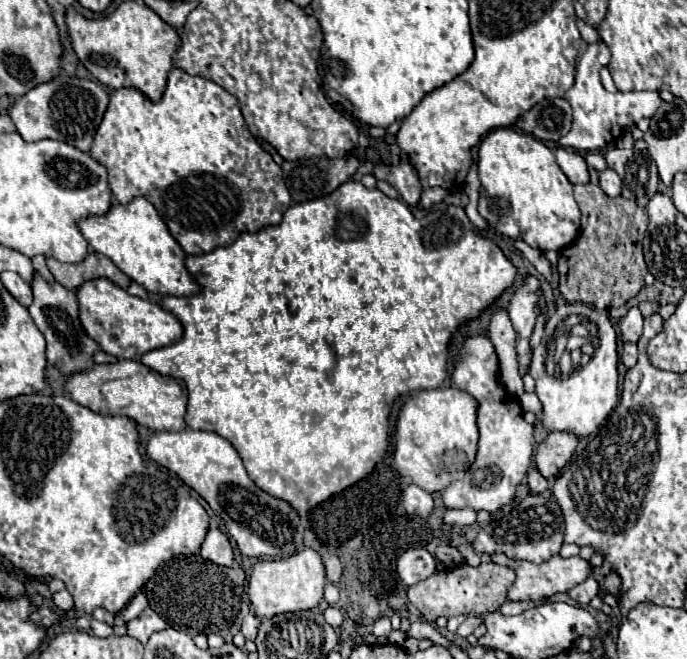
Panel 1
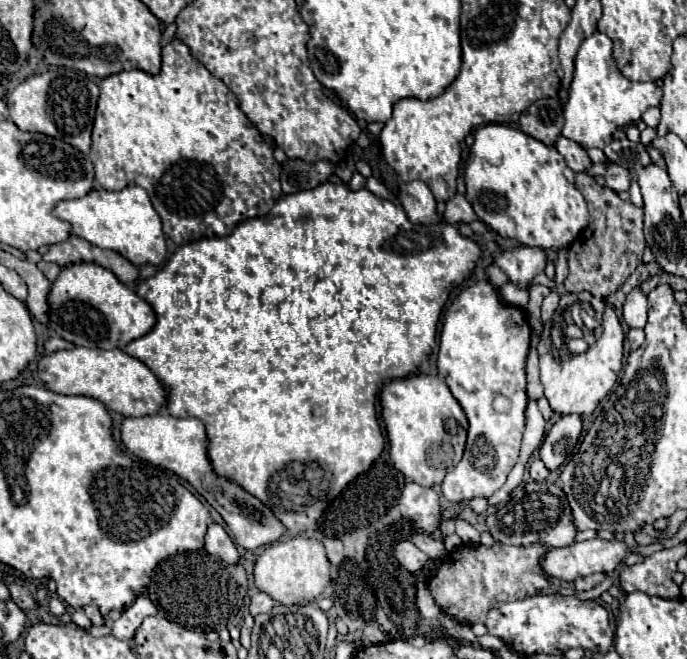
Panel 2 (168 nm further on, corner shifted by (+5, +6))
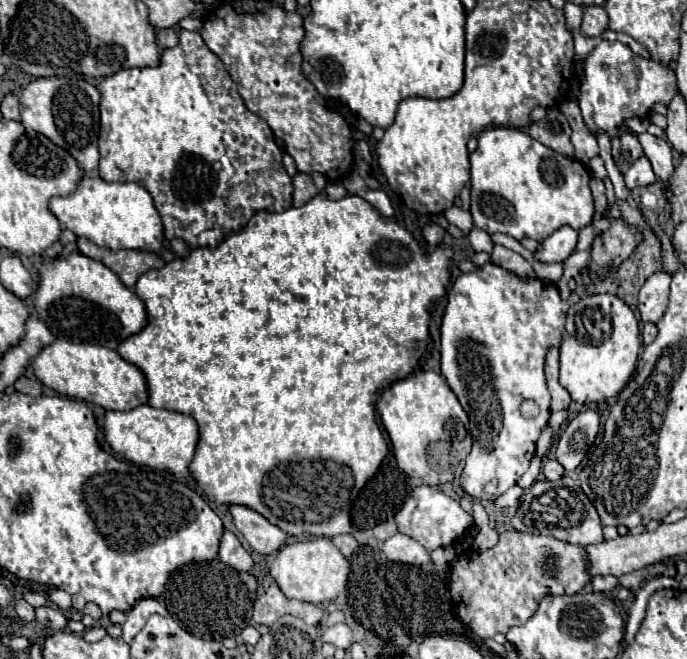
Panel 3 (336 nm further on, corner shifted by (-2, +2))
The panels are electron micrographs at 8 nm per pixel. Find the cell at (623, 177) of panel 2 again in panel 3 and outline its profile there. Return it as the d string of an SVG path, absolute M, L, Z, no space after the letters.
M643 156L641 160L635 160L631 164L631 168L623 174L625 176L625 186L629 190L633 188L643 188L643 186L649 186L655 182L655 176L653 176L653 170L651 170L651 164L649 160Z

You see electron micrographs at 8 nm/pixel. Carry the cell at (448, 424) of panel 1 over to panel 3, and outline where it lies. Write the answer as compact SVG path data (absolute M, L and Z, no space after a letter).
M419 372L403 380L397 380L381 394L377 402L377 412L381 414L381 422L391 438L397 466L407 476L419 478L423 484L429 484L429 486L441 486L445 482L453 482L461 474L465 466L465 456L471 450L469 418L443 376L435 372Z

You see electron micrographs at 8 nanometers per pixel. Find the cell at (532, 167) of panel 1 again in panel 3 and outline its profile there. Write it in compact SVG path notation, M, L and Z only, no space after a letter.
M489 128L479 134L479 146L469 156L471 158L471 216L475 228L481 228L489 234L503 232L515 240L533 238L537 242L551 236L563 226L581 230L593 222L595 208L589 190L591 174L575 158L567 158L533 140L529 134L517 128Z

